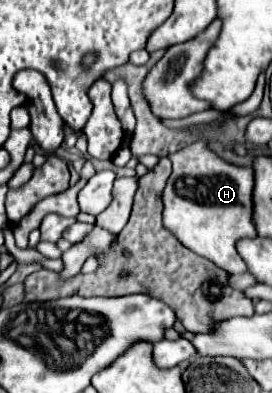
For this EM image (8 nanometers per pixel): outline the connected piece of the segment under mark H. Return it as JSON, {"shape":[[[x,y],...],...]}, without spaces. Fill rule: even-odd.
{"shape":[[[198,140],[176,154],[170,156],[172,160],[172,174],[166,182],[166,190],[162,192],[162,224],[170,230],[186,248],[192,252],[212,260],[216,266],[230,274],[246,272],[246,264],[242,262],[240,254],[236,252],[236,242],[240,238],[256,238],[256,230],[252,224],[252,188],[254,188],[254,172],[252,168],[242,168],[226,162],[214,150],[208,148],[208,142]]]}

